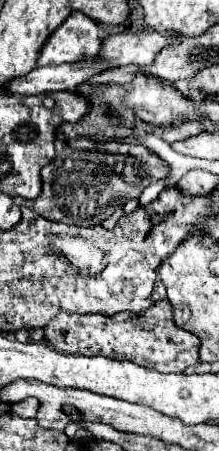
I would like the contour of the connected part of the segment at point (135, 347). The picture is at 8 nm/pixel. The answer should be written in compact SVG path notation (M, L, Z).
M158 301L152 309L144 313L116 313L112 317L106 315L68 315L60 313L54 317L48 325L44 325L44 339L60 353L72 353L72 355L102 355L108 359L118 359L118 361L132 361L136 365L142 365L146 369L154 369L158 373L182 373L186 367L198 363L198 349L200 349L200 339L194 333L188 333L180 329L176 323L172 323L172 309L170 301Z

